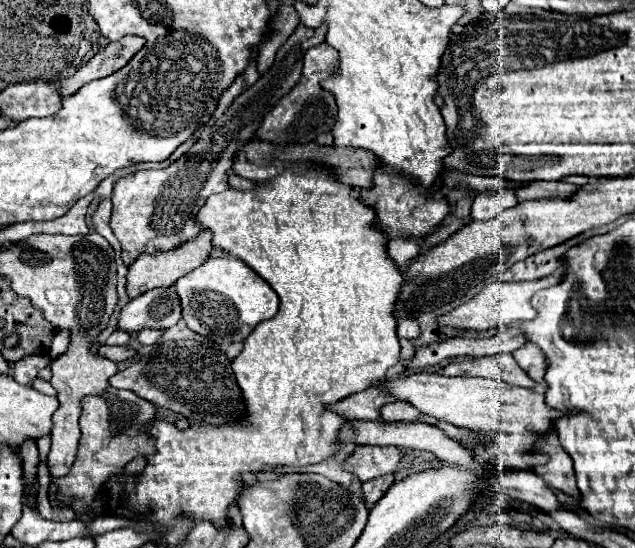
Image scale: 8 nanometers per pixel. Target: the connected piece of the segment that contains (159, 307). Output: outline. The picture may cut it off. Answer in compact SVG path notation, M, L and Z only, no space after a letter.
M174 286L162 290L148 290L130 300L118 318L118 328L126 332L140 332L144 328L166 330L182 318L180 298Z

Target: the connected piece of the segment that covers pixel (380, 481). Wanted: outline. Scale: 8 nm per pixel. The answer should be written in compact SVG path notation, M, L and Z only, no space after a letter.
M386 474L368 482L362 482L362 492L364 492L364 500L368 506L374 506L386 492L388 488L394 484L394 474Z

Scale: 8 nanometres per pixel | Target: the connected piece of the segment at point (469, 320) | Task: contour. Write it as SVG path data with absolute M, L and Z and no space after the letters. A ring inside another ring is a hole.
M554 274L554 276L546 276L546 278L540 278L540 280L534 280L534 282L492 282L488 284L486 288L480 290L480 294L476 294L472 300L460 304L458 308L454 308L452 312L440 316L440 324L444 326L454 326L458 330L492 330L496 326L508 326L512 322L526 322L526 320L534 320L536 318L536 310L532 308L530 300L532 296L542 290L542 288L550 288L550 286L556 286L560 284L562 276L560 274Z

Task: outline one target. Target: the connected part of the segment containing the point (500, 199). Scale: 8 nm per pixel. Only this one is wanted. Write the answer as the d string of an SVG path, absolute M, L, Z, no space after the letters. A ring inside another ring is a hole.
M502 190L502 192L482 192L480 196L474 198L472 204L472 218L474 220L490 220L502 210L516 206L518 198L512 194L512 190Z

